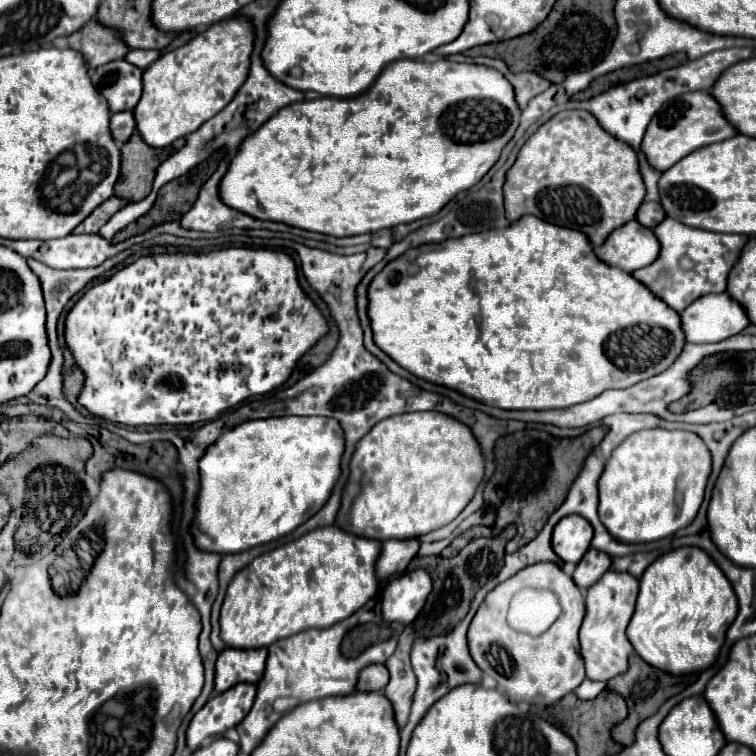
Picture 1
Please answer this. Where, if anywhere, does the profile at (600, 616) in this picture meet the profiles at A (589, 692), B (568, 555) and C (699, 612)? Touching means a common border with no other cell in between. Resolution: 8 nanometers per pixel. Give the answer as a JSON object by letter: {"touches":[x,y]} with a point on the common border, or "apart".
{"A":{"touches":[596,680]},"B":"apart","C":{"touches":[632,617]}}

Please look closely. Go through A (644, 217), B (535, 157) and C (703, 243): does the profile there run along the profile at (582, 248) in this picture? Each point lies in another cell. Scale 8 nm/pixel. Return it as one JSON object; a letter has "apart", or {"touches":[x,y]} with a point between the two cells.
{"A":"apart","B":{"touches":[556,225]},"C":{"touches":[654,293]}}

